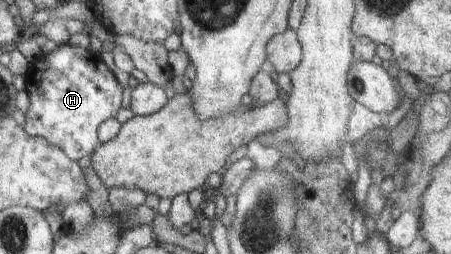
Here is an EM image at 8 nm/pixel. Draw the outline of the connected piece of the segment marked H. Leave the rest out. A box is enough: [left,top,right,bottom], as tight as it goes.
[24,42,123,162]

